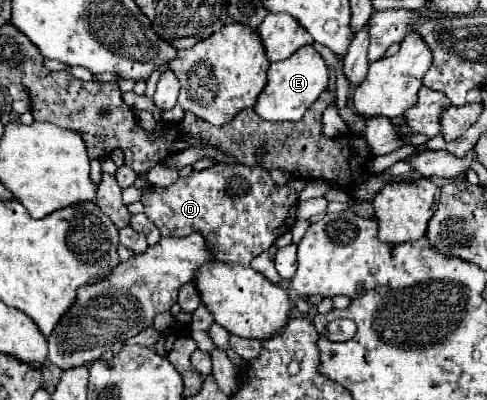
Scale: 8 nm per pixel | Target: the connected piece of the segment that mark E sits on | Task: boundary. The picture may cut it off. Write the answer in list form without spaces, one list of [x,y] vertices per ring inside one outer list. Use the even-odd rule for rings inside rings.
[[[303,46],[295,54],[291,54],[287,60],[275,62],[267,70],[267,88],[259,94],[255,110],[263,120],[283,122],[283,120],[299,120],[305,110],[319,98],[321,92],[327,90],[329,84],[329,70],[319,52],[313,50],[313,46]]]

